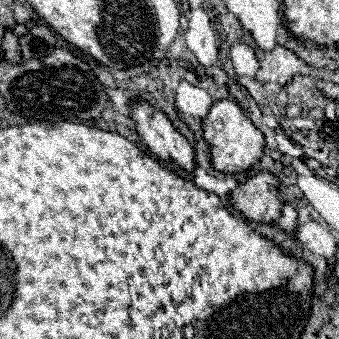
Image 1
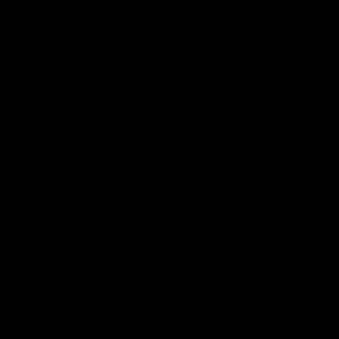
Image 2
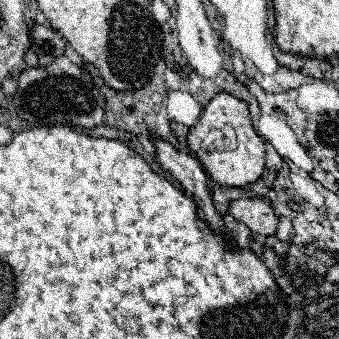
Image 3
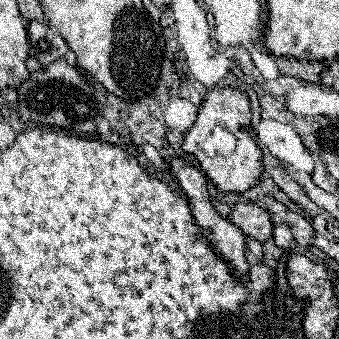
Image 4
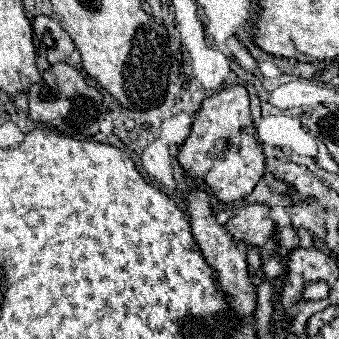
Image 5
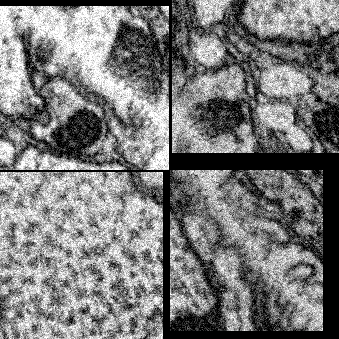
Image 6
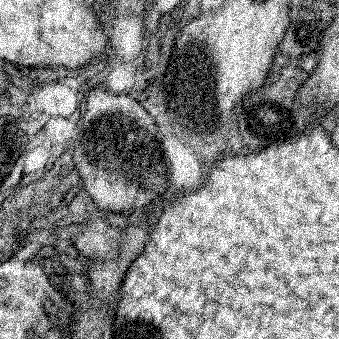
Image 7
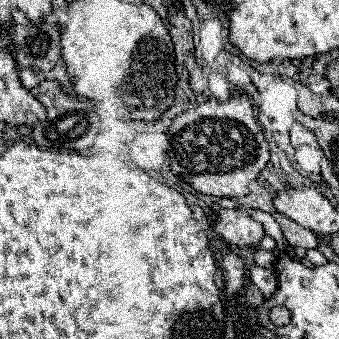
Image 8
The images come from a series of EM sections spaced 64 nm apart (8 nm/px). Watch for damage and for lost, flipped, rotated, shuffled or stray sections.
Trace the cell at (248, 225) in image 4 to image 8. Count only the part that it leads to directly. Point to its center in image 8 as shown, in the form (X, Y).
(238, 228)

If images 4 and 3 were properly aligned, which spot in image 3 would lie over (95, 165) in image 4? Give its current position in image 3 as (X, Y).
(95, 165)

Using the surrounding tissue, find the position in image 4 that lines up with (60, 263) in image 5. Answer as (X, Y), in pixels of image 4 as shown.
(57, 268)

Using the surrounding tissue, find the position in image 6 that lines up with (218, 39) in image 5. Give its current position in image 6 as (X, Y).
(215, 20)

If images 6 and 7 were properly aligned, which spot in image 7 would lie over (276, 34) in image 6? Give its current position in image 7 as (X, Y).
(57, 58)

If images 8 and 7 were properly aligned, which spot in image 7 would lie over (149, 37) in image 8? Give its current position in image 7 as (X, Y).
(194, 51)

